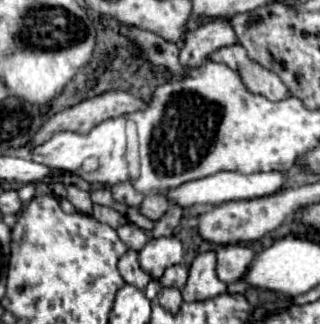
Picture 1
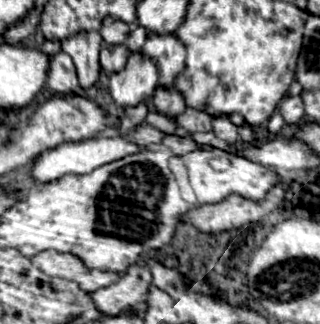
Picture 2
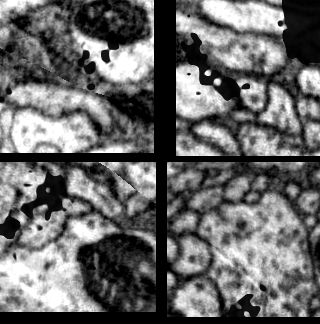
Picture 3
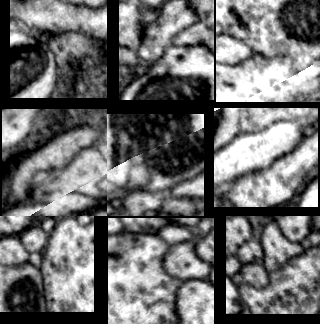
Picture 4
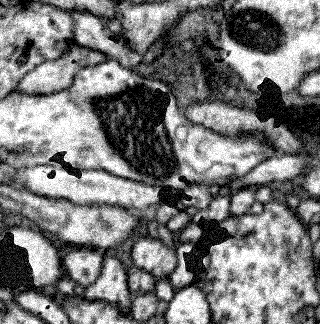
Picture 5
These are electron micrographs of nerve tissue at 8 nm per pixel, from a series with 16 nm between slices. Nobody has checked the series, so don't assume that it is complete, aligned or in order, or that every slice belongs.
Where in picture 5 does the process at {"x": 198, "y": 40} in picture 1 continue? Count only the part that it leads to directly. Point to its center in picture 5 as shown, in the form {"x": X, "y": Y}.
{"x": 88, "y": 31}

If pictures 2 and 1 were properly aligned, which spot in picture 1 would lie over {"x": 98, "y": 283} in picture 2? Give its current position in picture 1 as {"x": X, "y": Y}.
{"x": 230, "y": 51}

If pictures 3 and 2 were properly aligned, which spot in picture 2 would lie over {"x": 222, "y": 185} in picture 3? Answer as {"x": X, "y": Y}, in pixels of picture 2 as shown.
{"x": 213, "y": 133}

